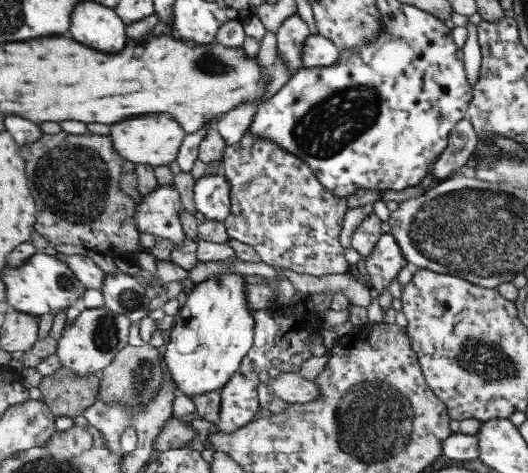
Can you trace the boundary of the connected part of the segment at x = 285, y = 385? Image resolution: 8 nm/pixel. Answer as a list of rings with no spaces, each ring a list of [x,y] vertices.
[[[297,372],[280,373],[276,378],[270,379],[268,387],[275,396],[291,404],[313,402],[322,394],[315,380],[305,379]]]

